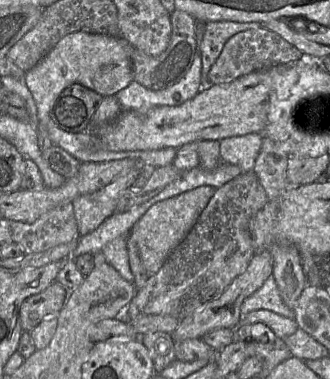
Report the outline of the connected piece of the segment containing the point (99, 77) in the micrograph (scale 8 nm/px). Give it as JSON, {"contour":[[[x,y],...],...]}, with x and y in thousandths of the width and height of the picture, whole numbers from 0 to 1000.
{"contour":[[[224,84],[188,98],[133,153],[73,193],[73,219],[109,280],[103,338],[121,393],[158,385],[145,361],[148,290],[161,264],[206,227],[242,222],[309,256],[348,253],[403,214],[397,116],[373,98]]]}

